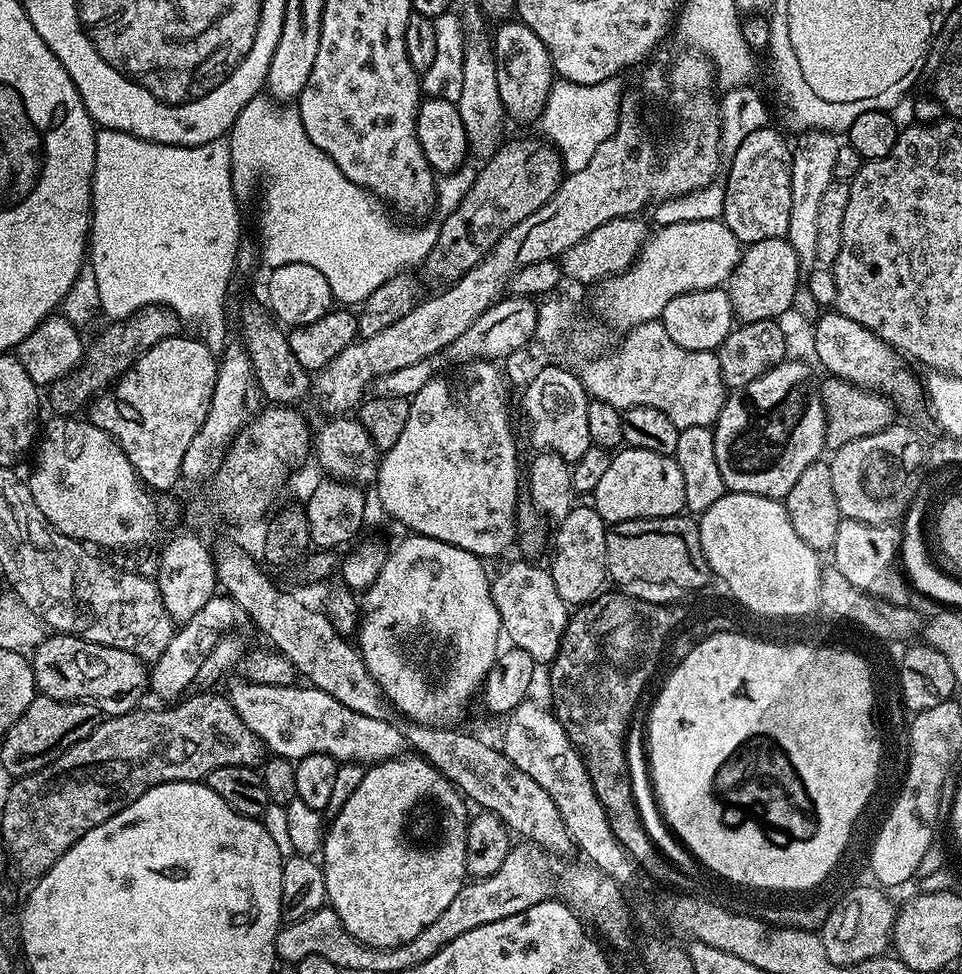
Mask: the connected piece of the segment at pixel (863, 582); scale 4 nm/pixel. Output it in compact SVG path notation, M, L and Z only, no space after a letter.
M841 519L838 534L830 553L831 563L850 582L866 594L890 602L894 606L913 607L914 589L901 567L901 529L895 523L867 524L857 520Z

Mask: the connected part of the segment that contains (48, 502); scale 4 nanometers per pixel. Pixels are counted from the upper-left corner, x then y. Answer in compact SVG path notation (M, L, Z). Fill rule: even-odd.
M57 415L51 419L43 427L34 452L34 468L26 480L31 496L43 516L60 533L84 544L96 544L104 548L130 548L154 539L162 527L159 507L156 508L150 496L152 494L133 469L133 464L120 444L90 420Z

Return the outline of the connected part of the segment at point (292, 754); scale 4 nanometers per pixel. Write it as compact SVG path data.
M238 680L228 697L235 712L246 726L264 743L273 757L283 756L293 762L310 754L330 754L338 762L359 762L365 766L391 760L405 751L406 743L401 729L382 718L370 718L367 712L350 710L311 686L260 685Z

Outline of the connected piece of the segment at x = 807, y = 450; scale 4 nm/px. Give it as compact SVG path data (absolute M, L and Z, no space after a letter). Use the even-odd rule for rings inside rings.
M785 358L766 374L754 378L746 386L729 391L724 398L720 416L716 420L714 434L714 455L718 457L718 470L722 470L722 482L729 492L745 492L769 496L780 500L790 494L790 486L802 475L810 462L821 459L825 451L824 407L820 401L817 385L808 377L808 368L793 358Z

